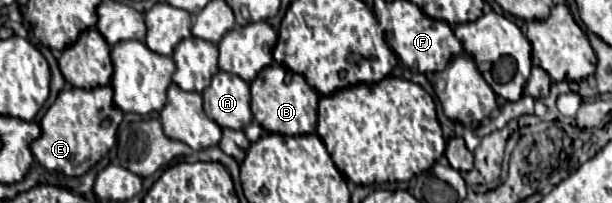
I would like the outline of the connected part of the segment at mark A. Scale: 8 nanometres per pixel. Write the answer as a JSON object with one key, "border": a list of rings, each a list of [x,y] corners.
{"border":[[[219,71],[203,91],[203,101],[207,115],[223,129],[243,129],[253,119],[249,83],[233,73]]]}

